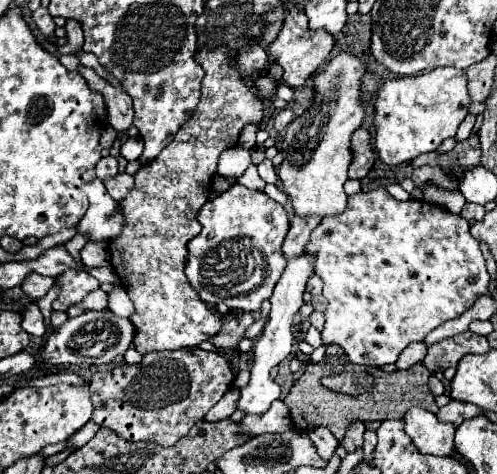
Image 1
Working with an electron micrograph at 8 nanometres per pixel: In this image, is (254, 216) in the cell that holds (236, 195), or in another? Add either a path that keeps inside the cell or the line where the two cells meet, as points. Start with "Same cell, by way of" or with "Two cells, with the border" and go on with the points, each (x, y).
Same cell, by way of (243, 209)

